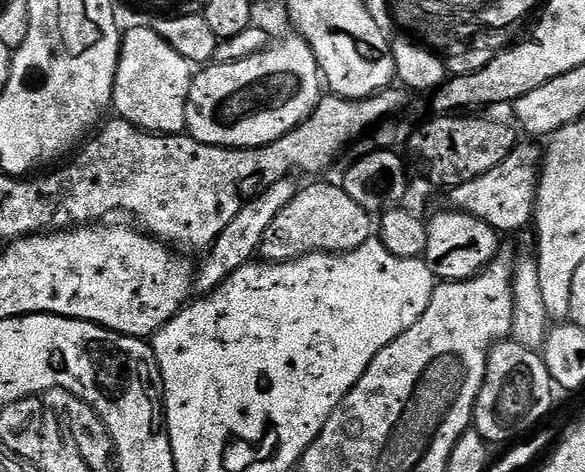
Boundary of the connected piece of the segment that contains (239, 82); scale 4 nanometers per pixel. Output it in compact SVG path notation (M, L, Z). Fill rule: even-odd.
M300 36L292 37L293 38L283 39L278 46L273 46L273 44L266 45L265 49L258 52L255 56L247 56L247 60L217 62L216 64L206 65L204 69L202 69L205 71L203 71L202 74L200 71L200 73L194 77L193 83L191 84L191 92L187 96L187 120L185 121L185 130L189 137L199 140L203 144L211 144L212 146L231 146L234 150L253 150L256 146L266 146L275 140L279 140L284 134L295 129L300 122L306 122L323 97L323 79L321 77L321 70L317 67L315 52L311 52L307 40Z

